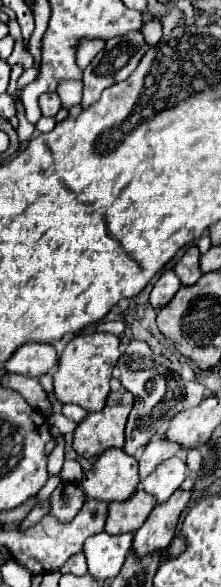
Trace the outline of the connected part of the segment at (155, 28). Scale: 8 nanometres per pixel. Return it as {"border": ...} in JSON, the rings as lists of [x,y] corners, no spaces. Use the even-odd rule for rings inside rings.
{"border":[[[143,22],[141,32],[145,36],[145,42],[155,46],[161,40],[161,22]]]}

